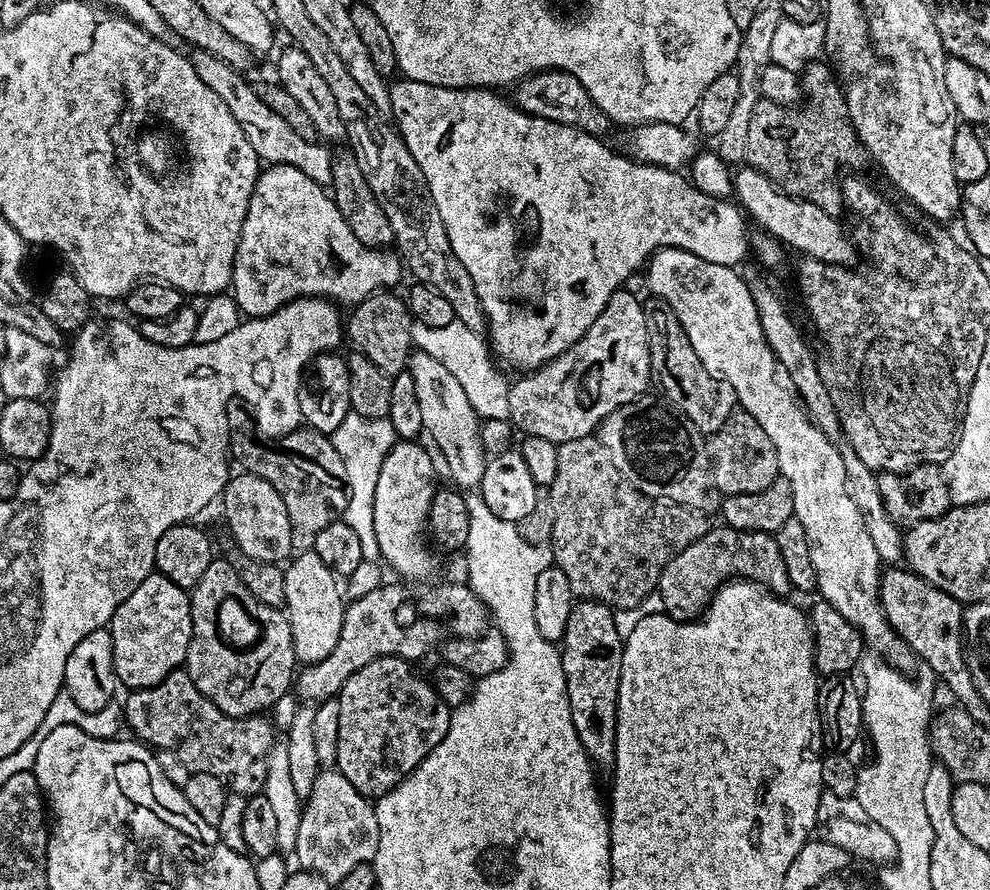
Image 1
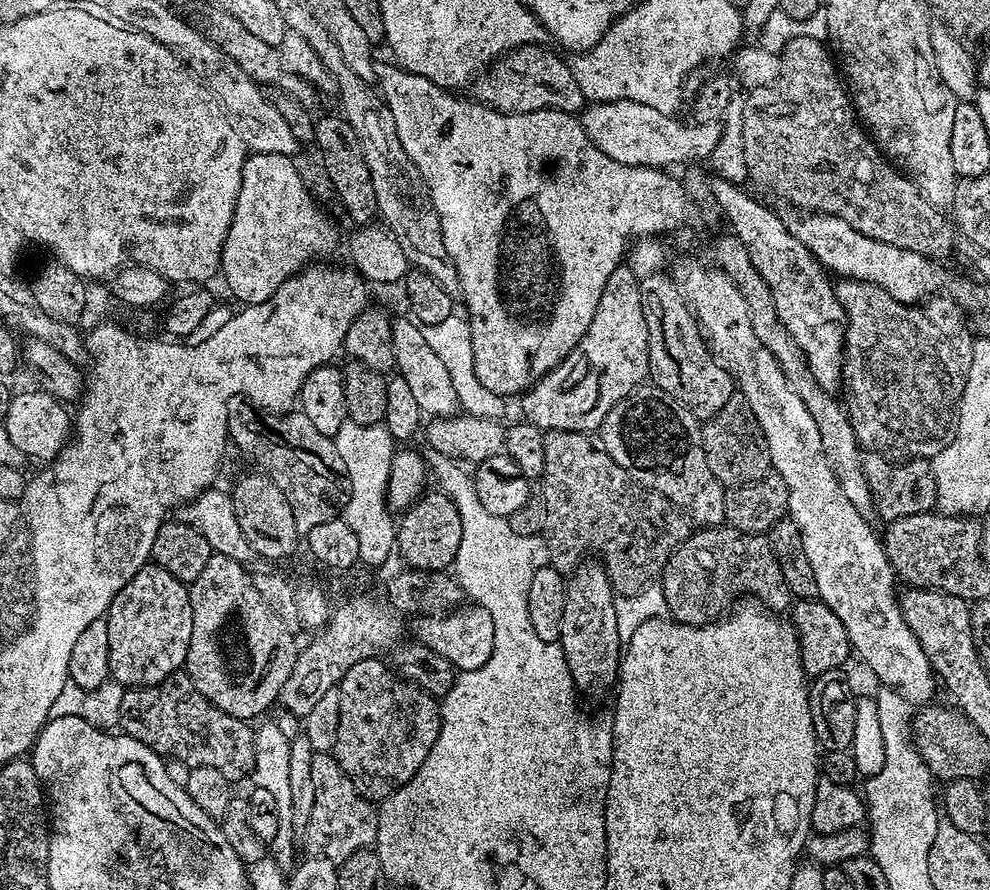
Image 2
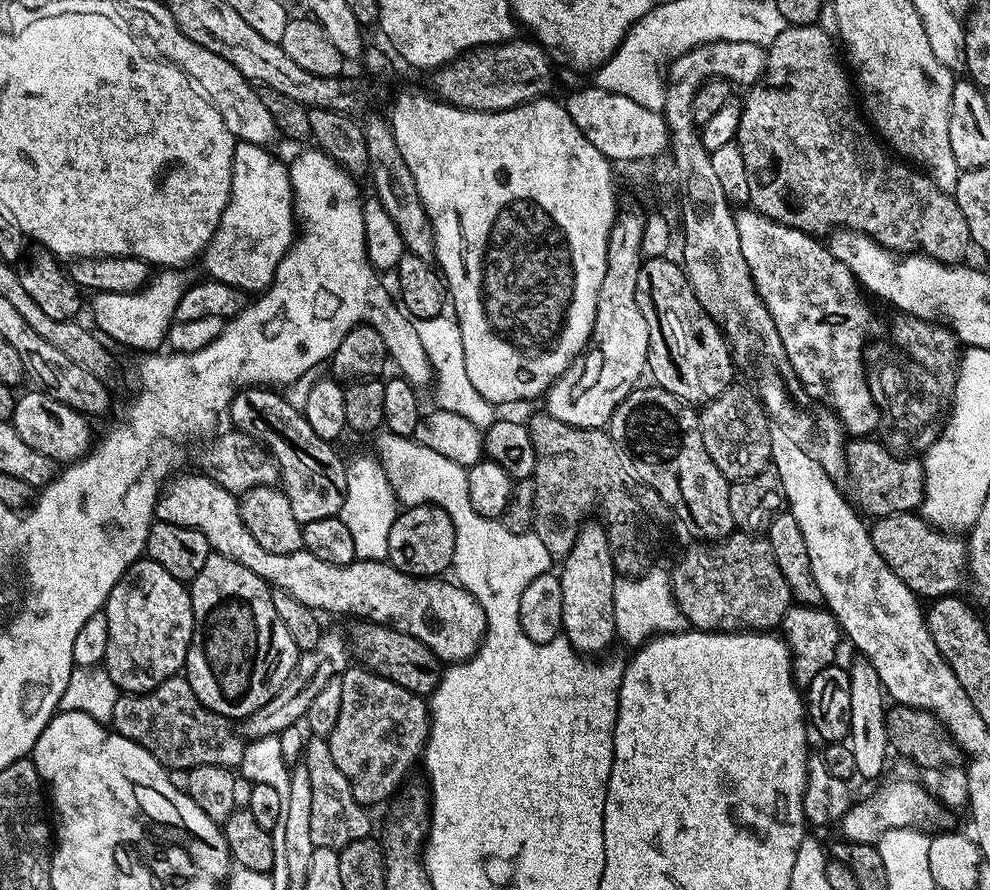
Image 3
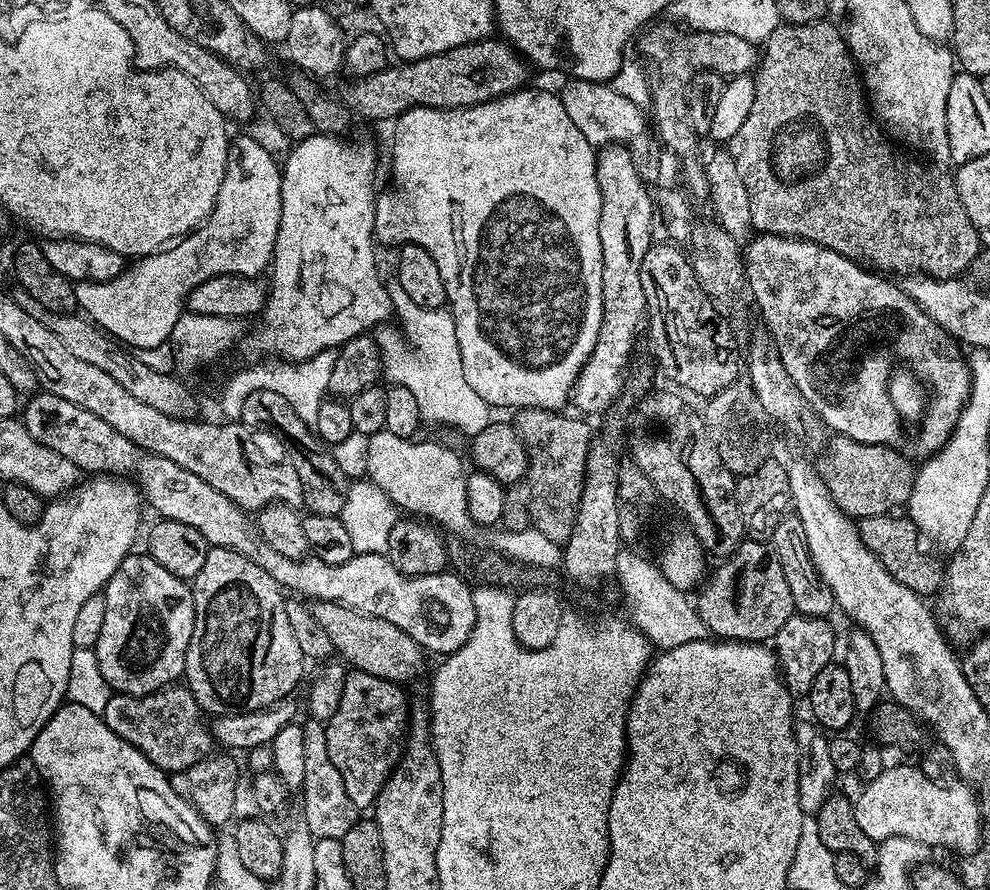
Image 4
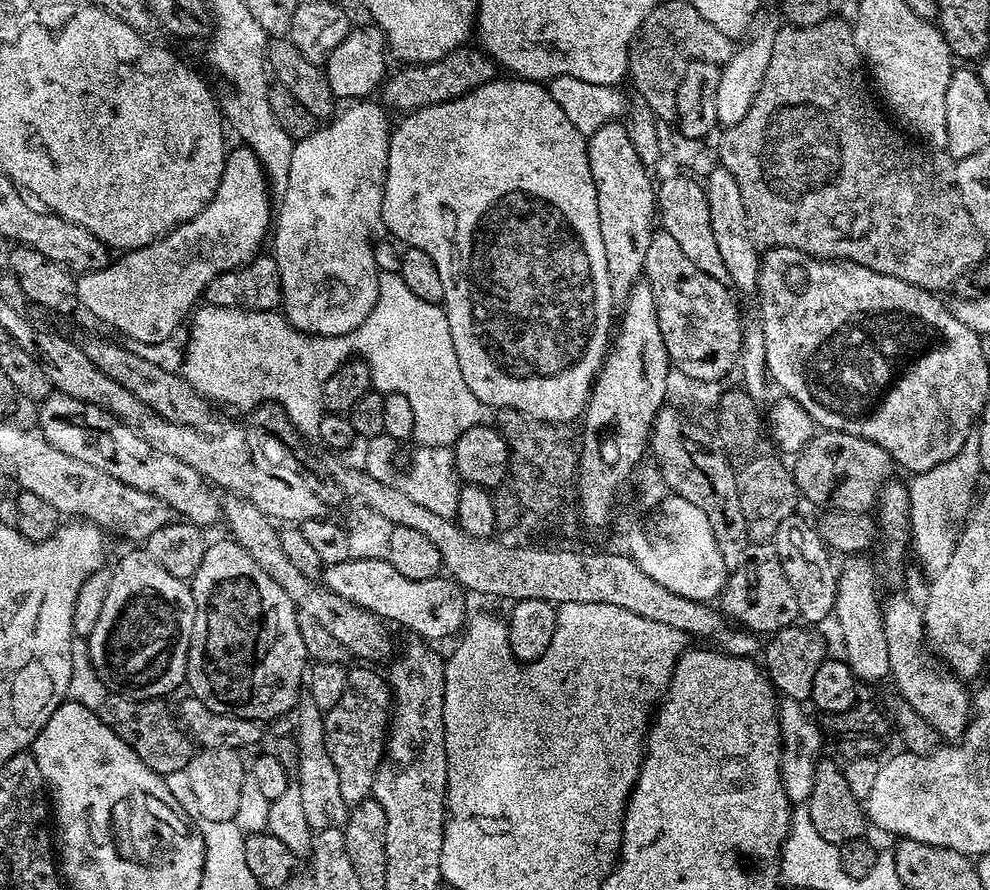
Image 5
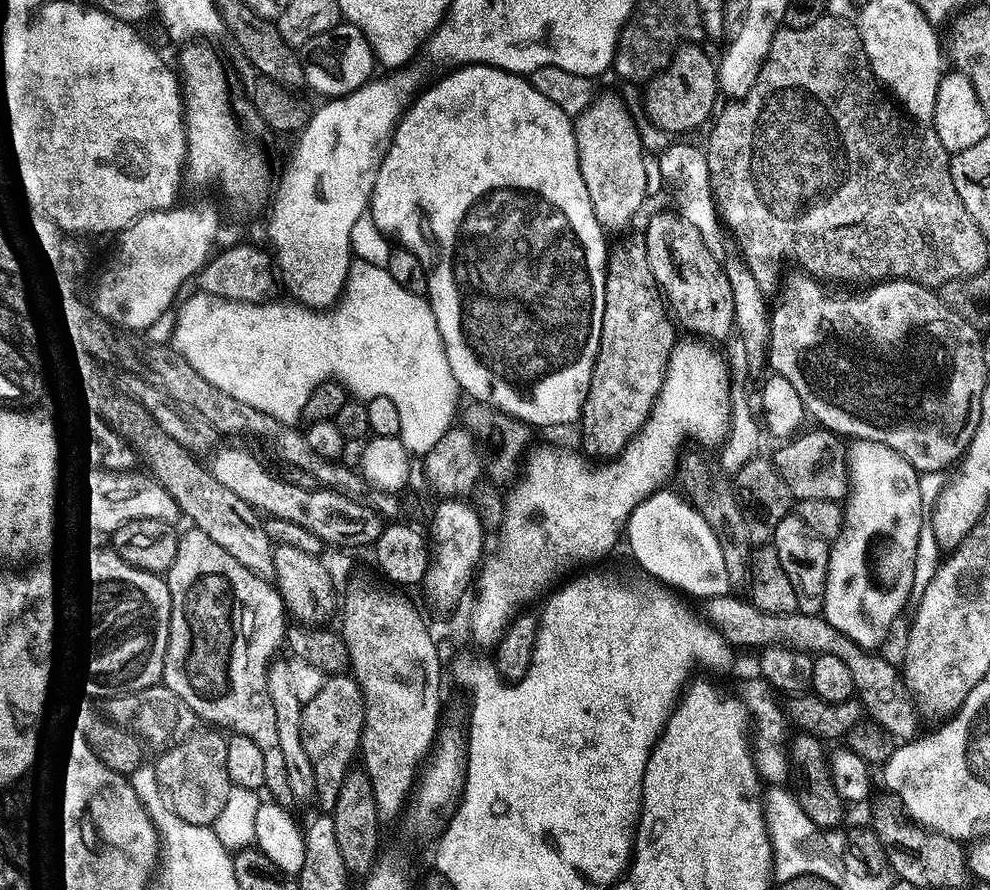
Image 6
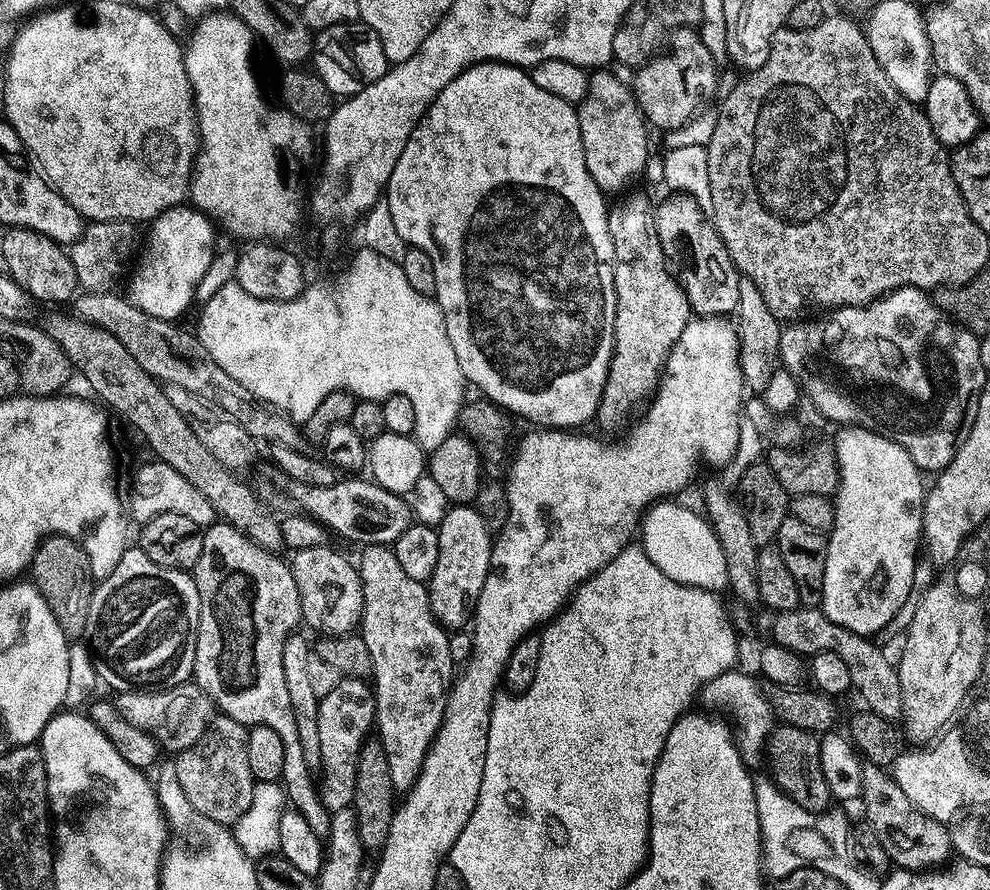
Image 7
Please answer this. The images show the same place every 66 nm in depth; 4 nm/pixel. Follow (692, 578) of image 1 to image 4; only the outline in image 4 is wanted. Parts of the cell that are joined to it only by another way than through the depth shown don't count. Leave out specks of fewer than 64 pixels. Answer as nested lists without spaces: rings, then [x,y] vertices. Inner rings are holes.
[[[745,538],[716,568],[712,585],[704,596],[694,600],[698,615],[710,622],[717,637],[728,642],[768,642],[796,612],[794,598],[790,598],[790,586],[786,586],[786,574],[778,566],[769,545],[756,538]]]

